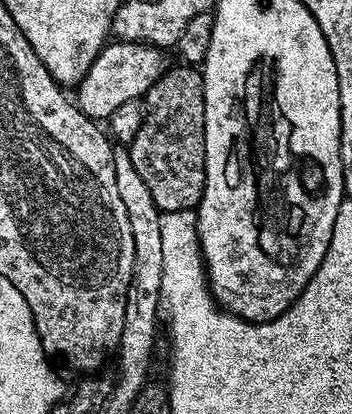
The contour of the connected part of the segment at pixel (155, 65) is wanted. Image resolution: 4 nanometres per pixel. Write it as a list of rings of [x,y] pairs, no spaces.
[[[116,39],[105,44],[75,90],[74,104],[93,119],[111,118],[112,112],[122,107],[122,103],[140,101],[156,80],[168,72],[170,62],[164,56],[165,50],[138,41]]]

